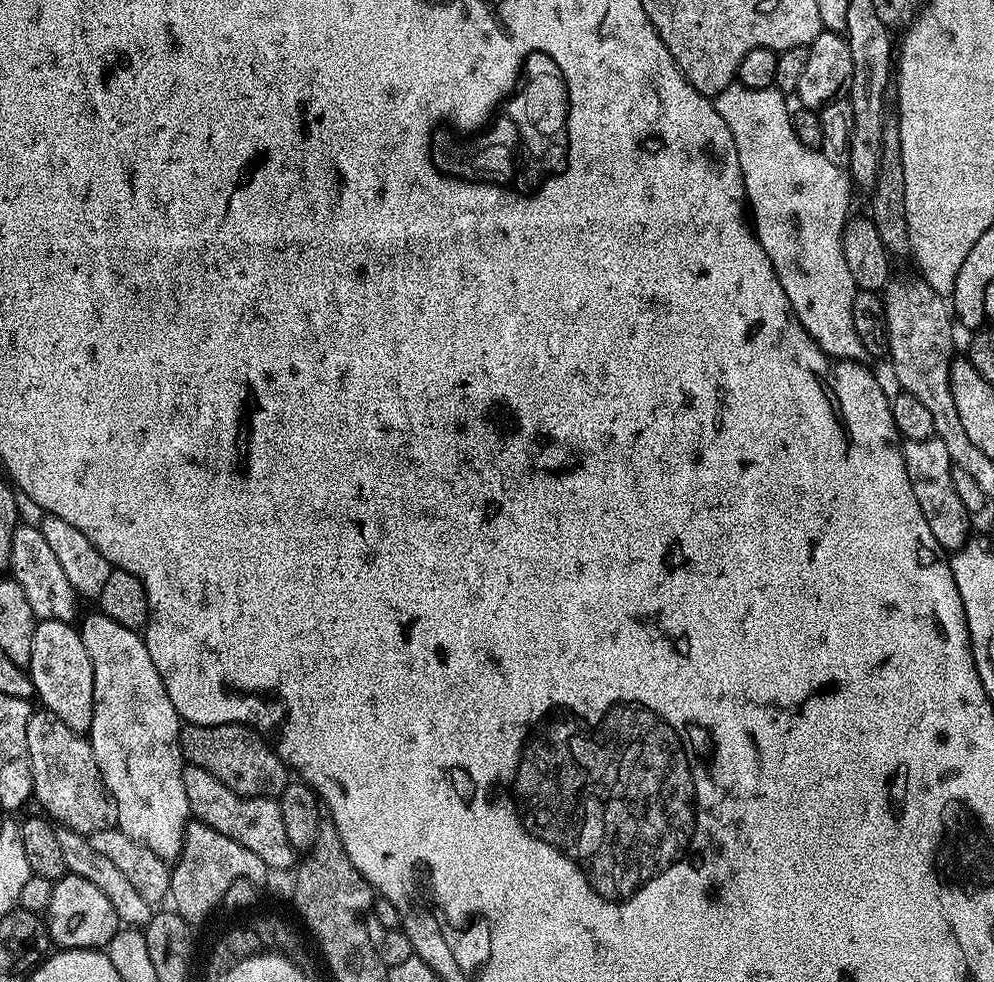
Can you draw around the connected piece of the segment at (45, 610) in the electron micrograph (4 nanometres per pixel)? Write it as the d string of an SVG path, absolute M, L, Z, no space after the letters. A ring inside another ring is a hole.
M21 523L14 530L14 542L10 546L11 579L22 586L26 594L26 602L30 602L30 610L34 610L37 621L66 620L71 621L76 612L78 597L66 574L62 572L62 565L58 558L54 558L54 550L42 538L39 527L35 524Z

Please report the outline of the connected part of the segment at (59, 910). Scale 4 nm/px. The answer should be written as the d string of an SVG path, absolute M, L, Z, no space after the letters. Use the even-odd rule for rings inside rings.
M65 874L53 883L46 923L51 943L64 950L107 949L108 943L114 938L116 929L121 927L118 914L114 914L114 906L110 906L110 898L106 898L106 894L102 894L102 890L94 886L94 882L71 874Z

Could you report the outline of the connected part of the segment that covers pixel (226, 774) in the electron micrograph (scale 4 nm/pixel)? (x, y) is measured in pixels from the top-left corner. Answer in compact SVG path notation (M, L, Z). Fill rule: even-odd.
M185 723L180 729L180 753L184 755L188 764L198 766L202 770L206 770L210 774L214 774L214 778L218 778L218 782L222 782L230 790L234 790L239 796L267 796L269 798L278 798L282 794L282 790L290 783L290 769L287 764L281 760L276 753L275 747L265 737L261 736L255 728L247 724L219 724L218 726L198 726L197 724Z

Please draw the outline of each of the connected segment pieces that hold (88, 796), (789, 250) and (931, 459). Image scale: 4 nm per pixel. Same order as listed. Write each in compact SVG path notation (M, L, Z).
M36 710L26 726L26 746L30 754L35 803L40 803L59 827L85 834L117 827L116 799L108 792L94 750L81 733L66 726L66 722L54 713Z
M739 82L728 84L726 90L722 90L714 97L718 114L722 114L726 126L730 126L730 134L734 134L734 142L738 150L738 162L742 166L744 195L747 207L750 209L750 220L754 225L756 240L766 250L766 254L778 274L778 282L782 282L782 290L786 290L786 298L790 302L792 313L798 318L800 325L811 334L812 341L826 355L837 360L855 360L860 362L865 359L866 353L862 342L858 338L858 330L854 330L854 298L858 291L858 285L856 283L856 276L852 273L852 267L849 266L848 259L844 253L844 228L848 225L850 219L848 211L852 208L852 192L854 193L854 188L850 183L849 173L841 165L840 169L830 157L823 156L825 154L823 151L807 148L806 146L802 146L802 142L798 142L798 138L794 134L794 126L792 125L792 112L784 100L787 100L785 93L775 86L771 88L748 88Z
M935 438L904 440L902 447L906 474L910 478L914 498L918 498L918 506L922 506L922 514L930 526L930 534L934 534L934 538L943 546L945 553L956 552L970 538L970 532L968 532L970 514L966 506L962 506L958 498L958 490L954 490L952 485L954 465L950 458L950 450L946 450L946 442Z

